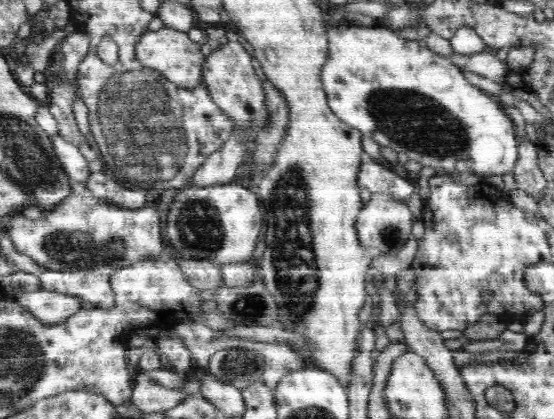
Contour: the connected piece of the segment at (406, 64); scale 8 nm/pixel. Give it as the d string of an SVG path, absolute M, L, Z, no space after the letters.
M340 23L337 26L328 30L328 48L329 56L327 62L321 70L321 81L323 90L326 92L328 98L328 105L331 112L335 114L339 120L342 120L347 126L355 128L361 132L364 137L369 137L371 140L381 144L381 147L391 148L395 152L405 152L409 157L408 160L415 160L422 166L431 166L436 171L436 174L448 174L451 172L459 173L476 173L484 177L494 174L505 174L512 172L515 163L518 161L517 155L517 136L515 136L515 124L511 117L507 115L502 103L499 99L493 97L491 94L482 91L477 86L471 85L460 70L448 58L445 58L429 48L425 47L423 42L415 42L415 40L405 40L400 38L392 30L388 28L379 28L377 26L352 26L347 23Z

